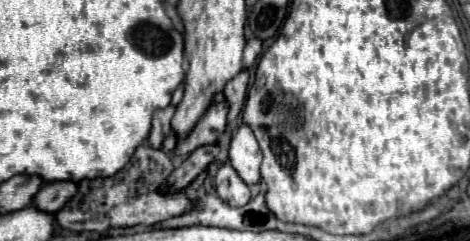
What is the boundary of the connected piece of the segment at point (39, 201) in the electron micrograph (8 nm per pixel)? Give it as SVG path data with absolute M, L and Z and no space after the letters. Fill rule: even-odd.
M64 181L46 183L34 195L30 205L34 205L38 211L44 211L44 213L56 213L74 195L74 189L76 189L76 185L70 183L70 181L66 181L66 183Z

